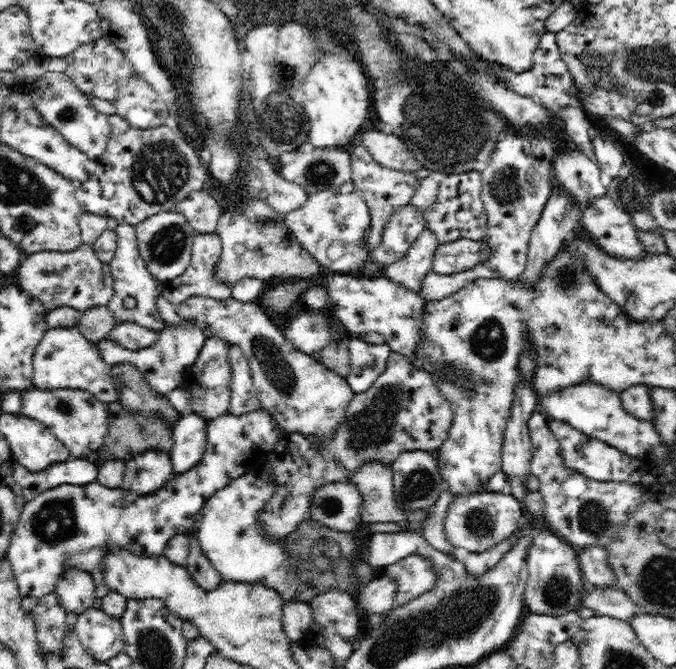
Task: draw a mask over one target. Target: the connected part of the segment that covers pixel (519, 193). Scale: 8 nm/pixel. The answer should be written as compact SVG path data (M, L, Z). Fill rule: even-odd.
M508 129L502 134L494 150L486 159L485 166L480 170L483 184L481 199L487 214L486 236L482 238L482 241L490 247L490 255L486 258L486 262L480 262L471 270L464 270L457 274L440 275L430 272L424 278L419 294L422 299L436 301L450 297L480 278L500 278L507 282L516 282L520 279L520 276L525 272L531 230L536 226L551 190L554 188L552 157L564 144L560 136L554 136L550 131Z

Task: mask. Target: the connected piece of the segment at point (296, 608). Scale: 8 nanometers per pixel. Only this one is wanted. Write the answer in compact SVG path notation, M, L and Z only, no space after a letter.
M294 600L294 602L286 602L283 604L282 608L282 628L286 633L286 636L291 640L291 642L299 641L302 638L307 637L307 632L311 627L313 627L313 614L311 606L308 602L300 602Z

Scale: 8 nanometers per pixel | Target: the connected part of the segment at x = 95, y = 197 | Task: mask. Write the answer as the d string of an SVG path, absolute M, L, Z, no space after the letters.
M119 114L108 118L111 135L105 154L98 158L99 170L92 173L86 182L75 187L76 200L82 205L84 213L112 217L119 224L136 226L154 214L174 210L178 201L184 200L196 190L202 190L206 181L211 179L207 168L200 163L199 154L192 147L192 143L179 131L167 124L151 129L137 129L131 127Z

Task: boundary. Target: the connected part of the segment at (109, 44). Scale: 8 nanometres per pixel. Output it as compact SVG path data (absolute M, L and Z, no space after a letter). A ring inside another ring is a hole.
M103 37L79 46L74 52L65 56L65 59L67 66L65 73L75 86L86 95L92 95L100 100L113 101L118 95L118 86L135 76L131 61L111 40Z

